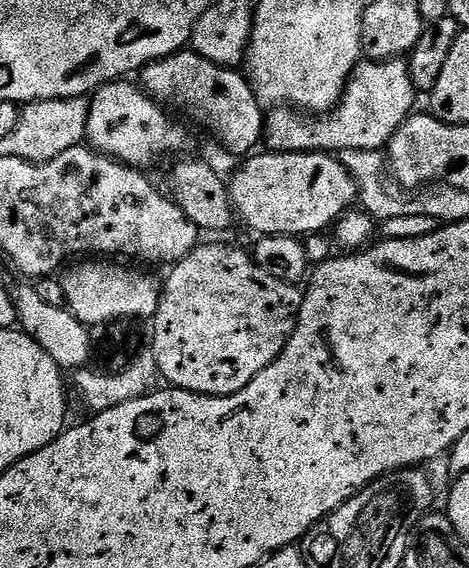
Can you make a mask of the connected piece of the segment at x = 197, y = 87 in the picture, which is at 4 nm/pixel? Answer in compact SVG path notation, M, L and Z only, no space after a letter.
M183 49L145 66L140 73L140 83L149 96L188 113L230 152L248 155L257 148L256 143L258 145L263 140L266 115L253 93L251 82L242 73L238 73L241 72L210 63L205 57L198 56L195 51Z

